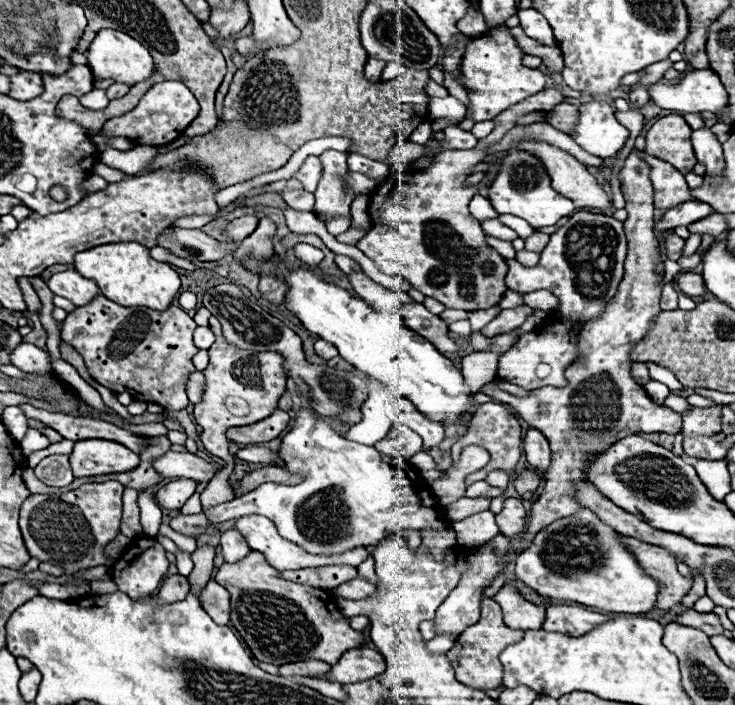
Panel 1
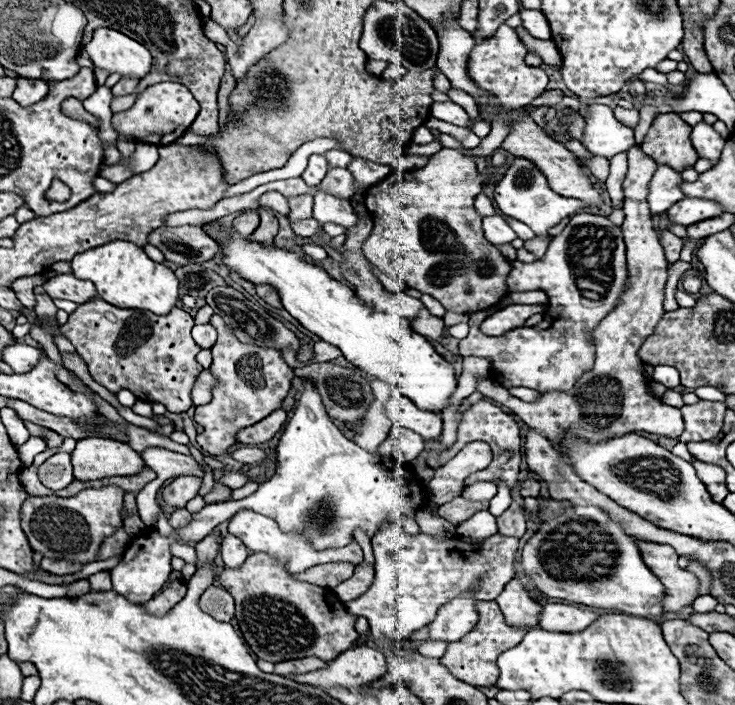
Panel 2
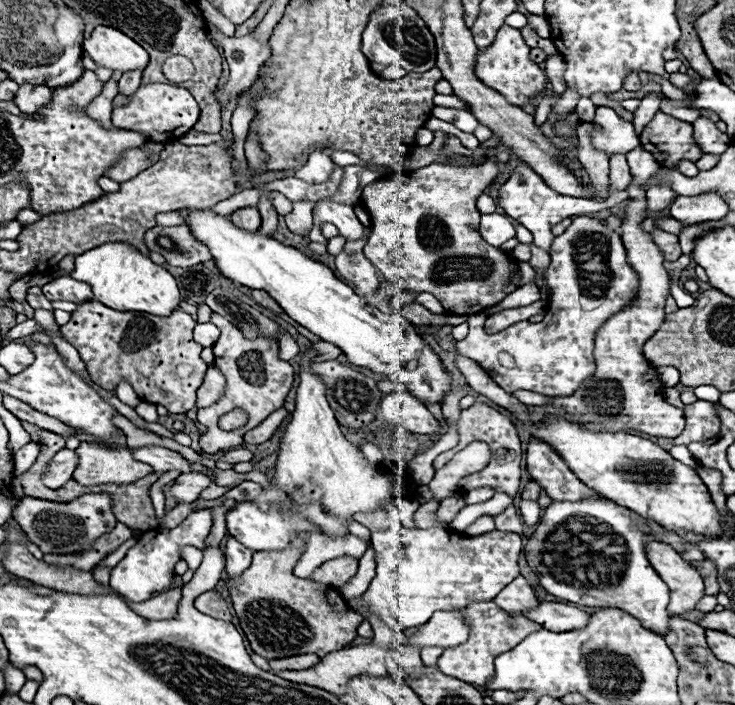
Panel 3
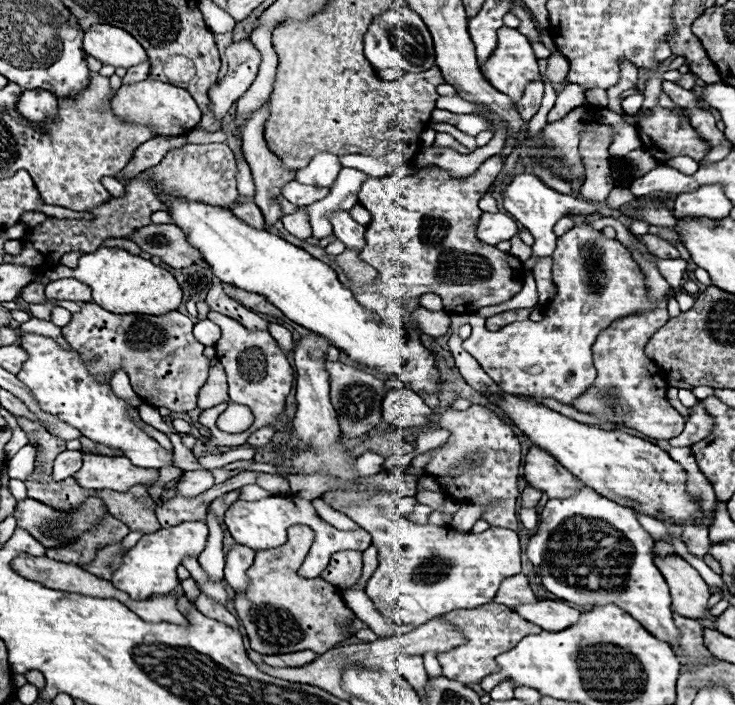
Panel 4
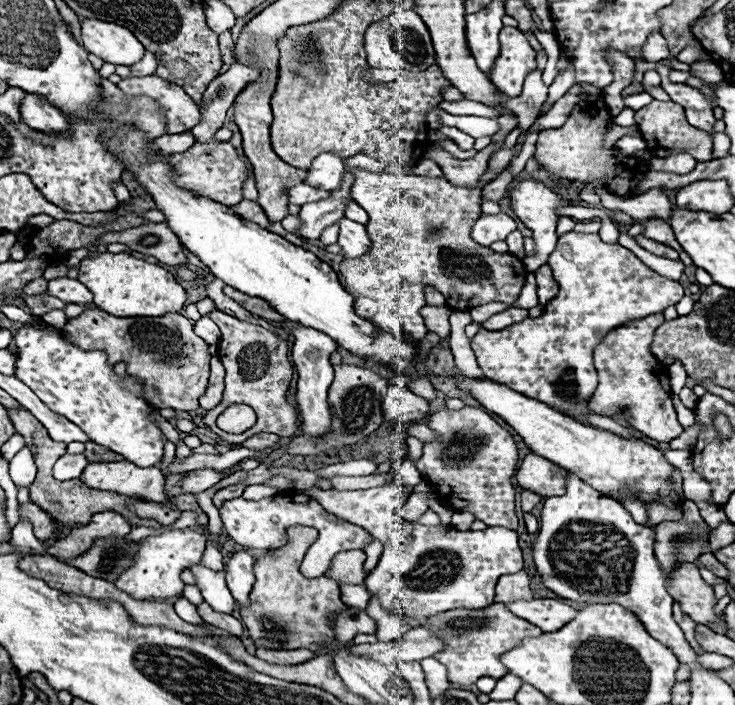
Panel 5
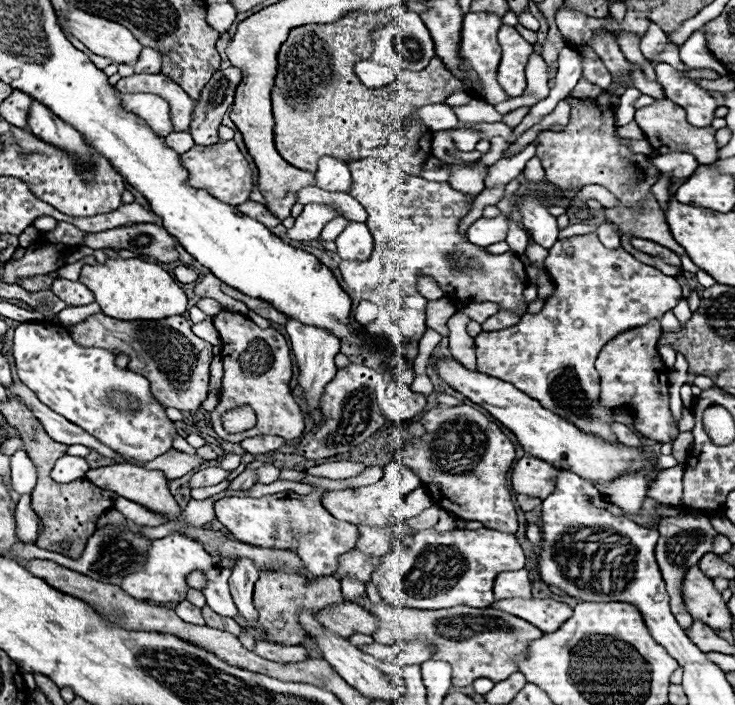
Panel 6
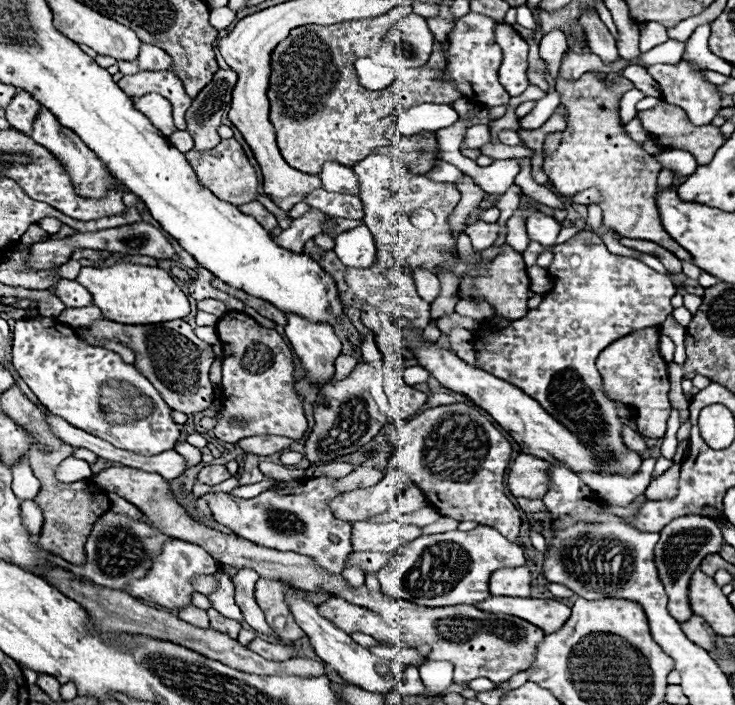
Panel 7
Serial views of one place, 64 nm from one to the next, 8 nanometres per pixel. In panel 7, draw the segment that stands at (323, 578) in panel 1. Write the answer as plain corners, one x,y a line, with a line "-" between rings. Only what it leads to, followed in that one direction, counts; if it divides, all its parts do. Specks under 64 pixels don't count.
352,552
344,566
358,566
368,576
378,572
386,560
390,560
390,554
386,552

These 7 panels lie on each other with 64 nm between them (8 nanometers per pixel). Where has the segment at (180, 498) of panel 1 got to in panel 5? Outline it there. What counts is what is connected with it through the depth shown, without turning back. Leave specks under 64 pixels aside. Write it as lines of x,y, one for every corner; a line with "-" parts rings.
212,468
198,470
198,472
188,472
186,478
182,480
182,490
186,494
198,494
202,490
212,488
216,482
220,482
220,474

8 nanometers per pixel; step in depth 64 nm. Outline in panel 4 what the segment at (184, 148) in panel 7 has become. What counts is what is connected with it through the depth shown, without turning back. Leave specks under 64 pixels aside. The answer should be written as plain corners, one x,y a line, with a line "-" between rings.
180,136
180,138
152,138
150,142
142,144
138,150
134,150
132,154
132,160
126,164
126,170
118,172
114,178
116,180
128,180
138,176
140,172
156,166
164,154
172,148
182,148
186,144
186,138

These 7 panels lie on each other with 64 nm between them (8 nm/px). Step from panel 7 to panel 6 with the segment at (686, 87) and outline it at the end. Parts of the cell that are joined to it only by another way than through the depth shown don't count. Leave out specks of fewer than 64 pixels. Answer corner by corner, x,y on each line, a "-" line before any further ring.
656,64
656,78
662,84
666,98
680,104
688,112
688,122
696,128
706,128
714,120
716,100
692,80
680,78
680,72
670,64

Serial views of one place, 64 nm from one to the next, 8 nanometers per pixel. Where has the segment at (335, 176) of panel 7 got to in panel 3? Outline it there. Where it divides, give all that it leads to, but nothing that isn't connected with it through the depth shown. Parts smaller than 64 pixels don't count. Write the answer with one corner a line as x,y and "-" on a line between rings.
312,152
308,156
308,162
302,170
296,172
296,178
308,182
308,184
322,184
328,180
328,176
334,170
334,162
330,160
328,152

